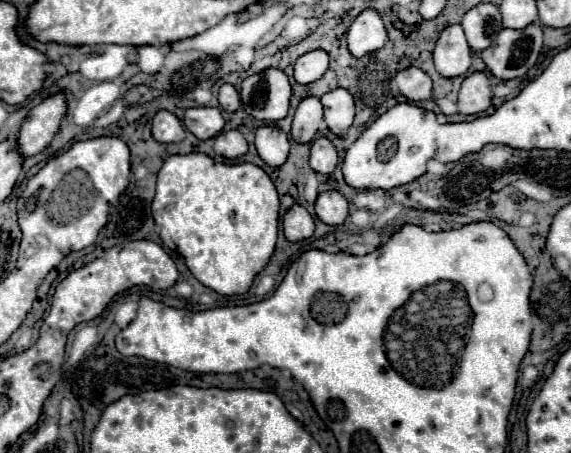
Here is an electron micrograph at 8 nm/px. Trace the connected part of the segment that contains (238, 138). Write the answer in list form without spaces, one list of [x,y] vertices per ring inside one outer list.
[[[223,131],[215,137],[213,149],[227,159],[235,159],[247,153],[247,141],[239,131]]]

